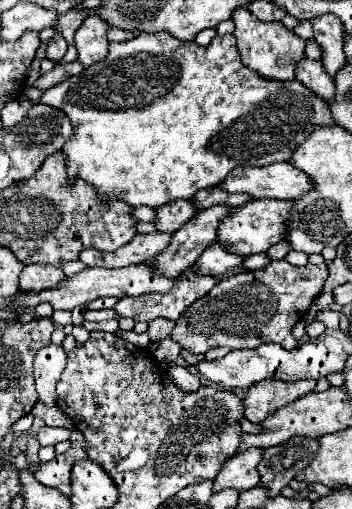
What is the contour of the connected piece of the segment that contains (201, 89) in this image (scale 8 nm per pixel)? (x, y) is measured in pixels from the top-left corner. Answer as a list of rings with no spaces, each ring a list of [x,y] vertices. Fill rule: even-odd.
[[[160,32],[160,34],[138,34],[128,42],[110,42],[108,46],[108,56],[88,68],[84,68],[78,76],[70,76],[68,80],[48,88],[42,96],[42,102],[62,110],[68,120],[72,120],[72,138],[66,140],[62,154],[64,154],[64,162],[66,162],[66,172],[68,172],[68,184],[74,184],[76,178],[82,178],[86,184],[96,188],[98,200],[100,202],[112,202],[112,200],[124,200],[128,206],[136,208],[136,206],[150,206],[150,208],[158,208],[162,204],[174,202],[174,200],[188,200],[192,198],[200,188],[212,188],[218,182],[222,182],[228,172],[232,168],[238,166],[268,166],[274,162],[286,162],[290,152],[308,136],[308,132],[314,126],[332,126],[334,120],[330,116],[330,108],[326,106],[324,100],[320,100],[314,92],[310,92],[304,84],[292,80],[292,82],[276,82],[276,80],[264,80],[260,78],[256,72],[252,72],[250,68],[246,68],[240,62],[240,54],[236,47],[236,38],[232,34],[226,36],[214,36],[212,42],[204,48],[198,46],[196,42],[180,42],[176,40],[172,34],[168,32]]]

